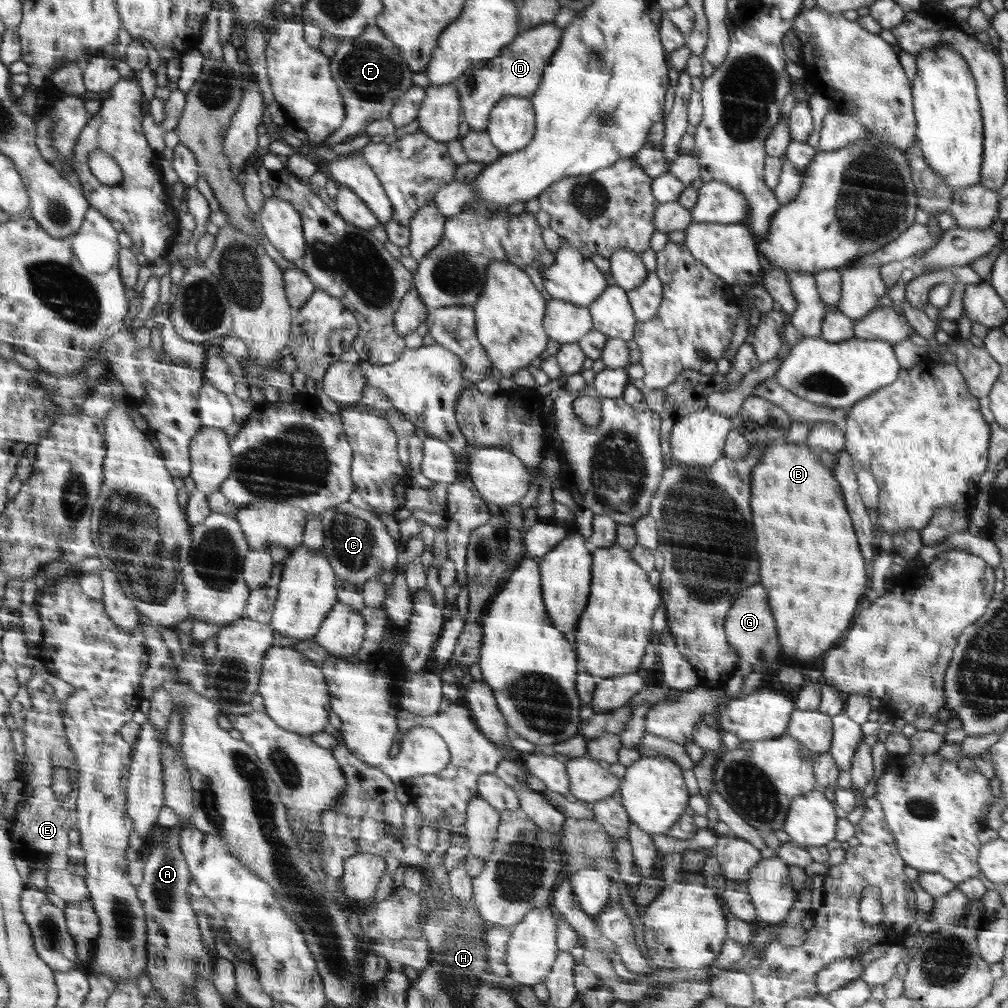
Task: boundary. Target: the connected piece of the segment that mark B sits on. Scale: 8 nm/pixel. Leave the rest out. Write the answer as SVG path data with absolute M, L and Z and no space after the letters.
M805 442L768 445L752 471L751 486L752 512L756 512L756 546L760 536L758 568L760 560L764 560L764 580L758 578L756 584L764 584L768 596L772 596L772 612L776 612L782 650L786 654L796 654L796 658L812 658L834 648L848 630L868 582L866 564L854 536L855 528L852 528L847 504L842 498L843 490L840 490L832 470L820 464L818 454L812 452Z

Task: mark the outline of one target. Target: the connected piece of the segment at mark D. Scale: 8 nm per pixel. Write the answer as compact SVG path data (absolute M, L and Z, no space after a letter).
M554 22L544 23L521 32L510 44L502 48L500 56L496 59L471 67L460 79L452 83L458 94L461 120L468 124L470 130L485 131L488 118L491 118L490 110L493 110L502 100L510 96L532 98L539 91L544 70L558 48L560 36L562 30L558 30Z

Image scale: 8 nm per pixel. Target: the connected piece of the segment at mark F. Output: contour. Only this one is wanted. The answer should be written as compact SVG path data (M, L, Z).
M376 26L368 27L362 35L355 38L340 38L339 46L330 57L330 69L336 87L345 103L347 116L324 143L341 144L364 134L368 124L386 119L391 115L395 103L414 85L412 72L400 58L399 48Z

